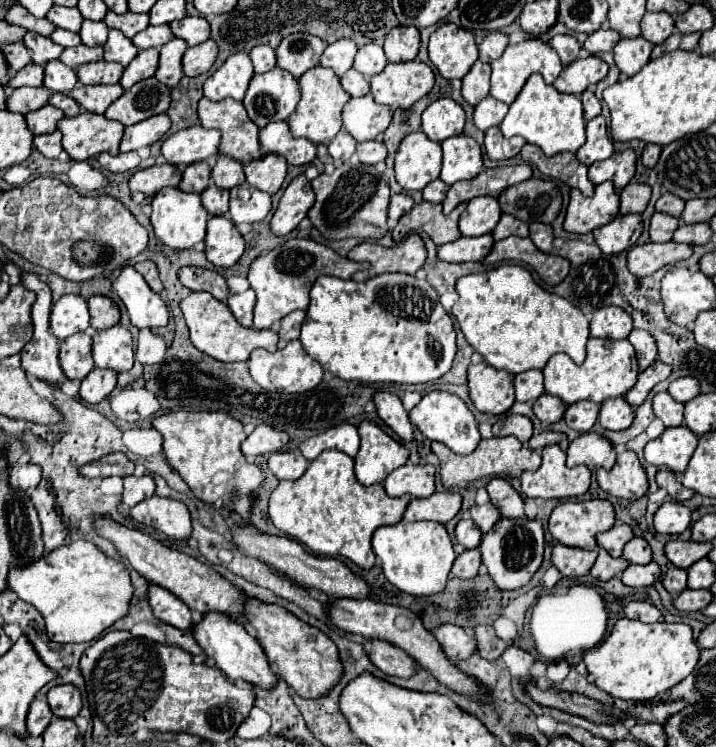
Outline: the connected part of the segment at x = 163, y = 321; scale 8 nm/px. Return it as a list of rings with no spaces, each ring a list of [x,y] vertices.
[[[125,263],[119,269],[119,275],[111,281],[113,291],[125,303],[131,323],[139,329],[143,327],[165,327],[169,321],[169,311],[161,297],[151,291],[143,275],[133,269],[133,265]]]

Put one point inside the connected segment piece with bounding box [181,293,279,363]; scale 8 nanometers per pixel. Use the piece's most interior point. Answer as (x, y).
(214, 331)

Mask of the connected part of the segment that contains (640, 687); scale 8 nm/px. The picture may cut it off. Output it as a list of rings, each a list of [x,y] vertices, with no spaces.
[[[619,619],[609,637],[585,653],[583,657],[587,671],[593,675],[595,685],[605,693],[631,699],[647,701],[655,695],[671,689],[693,673],[699,661],[699,647],[693,637],[693,629],[685,623],[643,623],[639,619]]]

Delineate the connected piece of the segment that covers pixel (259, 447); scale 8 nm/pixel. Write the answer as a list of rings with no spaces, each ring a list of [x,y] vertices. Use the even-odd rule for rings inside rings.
[[[259,425],[243,443],[241,451],[245,457],[263,457],[267,453],[281,451],[287,445],[289,437],[283,431],[275,431],[269,425]]]

